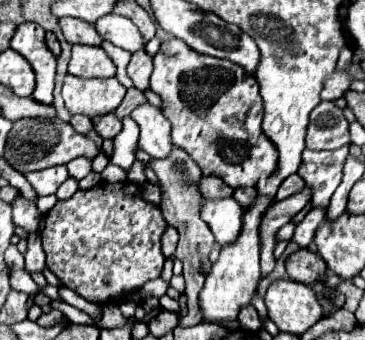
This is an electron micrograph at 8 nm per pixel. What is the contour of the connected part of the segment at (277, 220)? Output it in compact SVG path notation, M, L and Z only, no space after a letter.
M305 185L299 193L273 203L265 215L263 215L263 223L261 223L261 275L267 277L273 267L275 267L275 257L273 257L273 249L275 249L275 233L291 221L293 215L297 215L307 203L311 201L311 189Z

